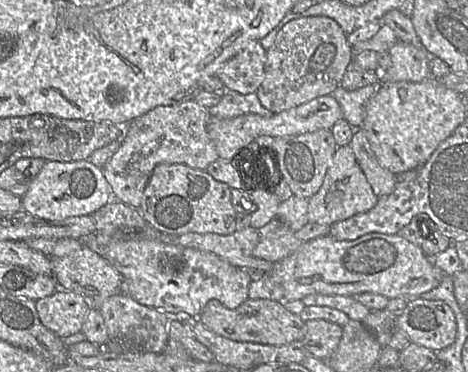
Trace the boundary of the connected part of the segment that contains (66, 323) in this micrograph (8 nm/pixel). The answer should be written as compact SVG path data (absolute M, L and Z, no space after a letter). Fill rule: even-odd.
M62 289L38 299L35 304L42 324L61 338L80 332L92 307L86 297Z

